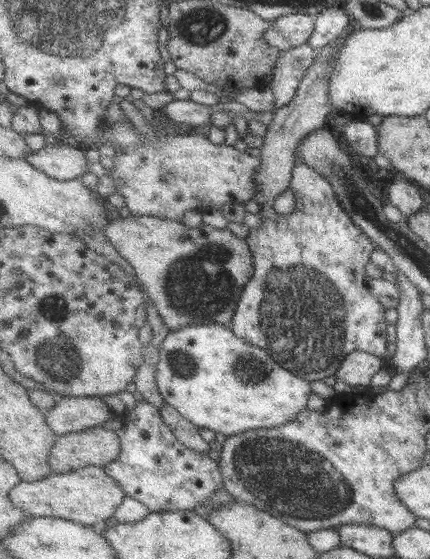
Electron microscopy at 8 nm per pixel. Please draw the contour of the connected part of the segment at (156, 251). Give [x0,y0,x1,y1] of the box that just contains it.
[104,214,255,332]

